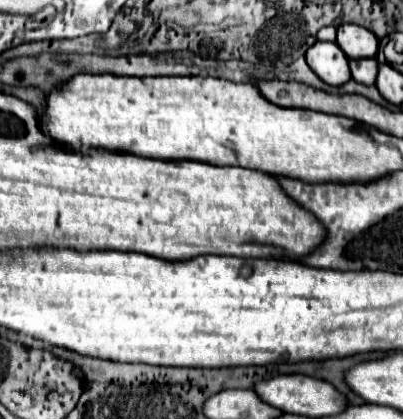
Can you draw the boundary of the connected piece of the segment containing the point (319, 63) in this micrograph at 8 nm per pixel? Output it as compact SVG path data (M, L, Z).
M317 41L307 53L305 53L307 65L311 71L323 79L327 85L345 85L351 79L349 71L349 59L343 55L337 43L325 43Z

